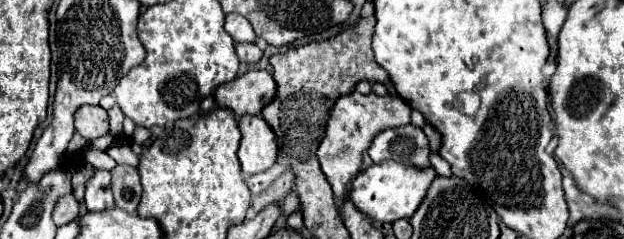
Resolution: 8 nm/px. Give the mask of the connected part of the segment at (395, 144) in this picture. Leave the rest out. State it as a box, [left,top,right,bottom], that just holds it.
[368,125,430,167]

